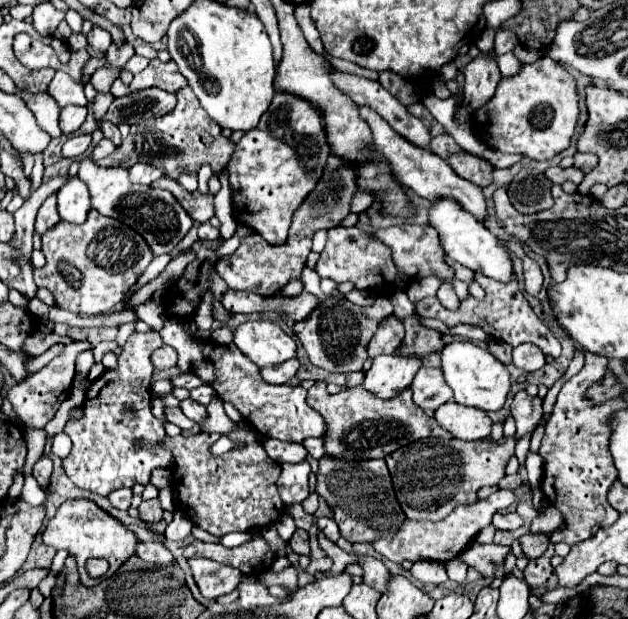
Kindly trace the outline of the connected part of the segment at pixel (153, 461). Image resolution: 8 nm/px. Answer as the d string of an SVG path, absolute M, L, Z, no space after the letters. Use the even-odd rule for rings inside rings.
M149 331L149 333L133 333L121 355L119 355L119 363L117 369L107 369L103 373L103 377L93 381L93 391L97 391L97 395L89 395L83 403L83 417L77 421L67 421L63 433L71 437L73 441L73 449L71 453L63 459L63 469L67 473L67 477L81 489L87 491L95 491L99 495L109 495L111 491L119 489L119 487L133 487L135 483L149 483L151 471L155 467L163 467L169 469L171 465L171 453L165 451L155 451L151 447L155 447L163 437L165 437L165 419L157 419L151 413L151 377L153 377L153 369L151 369L151 353L155 349L159 349L163 345L159 331ZM123 405L131 405L137 415L127 415L123 413ZM143 439L147 443L147 449L135 449L135 441Z

